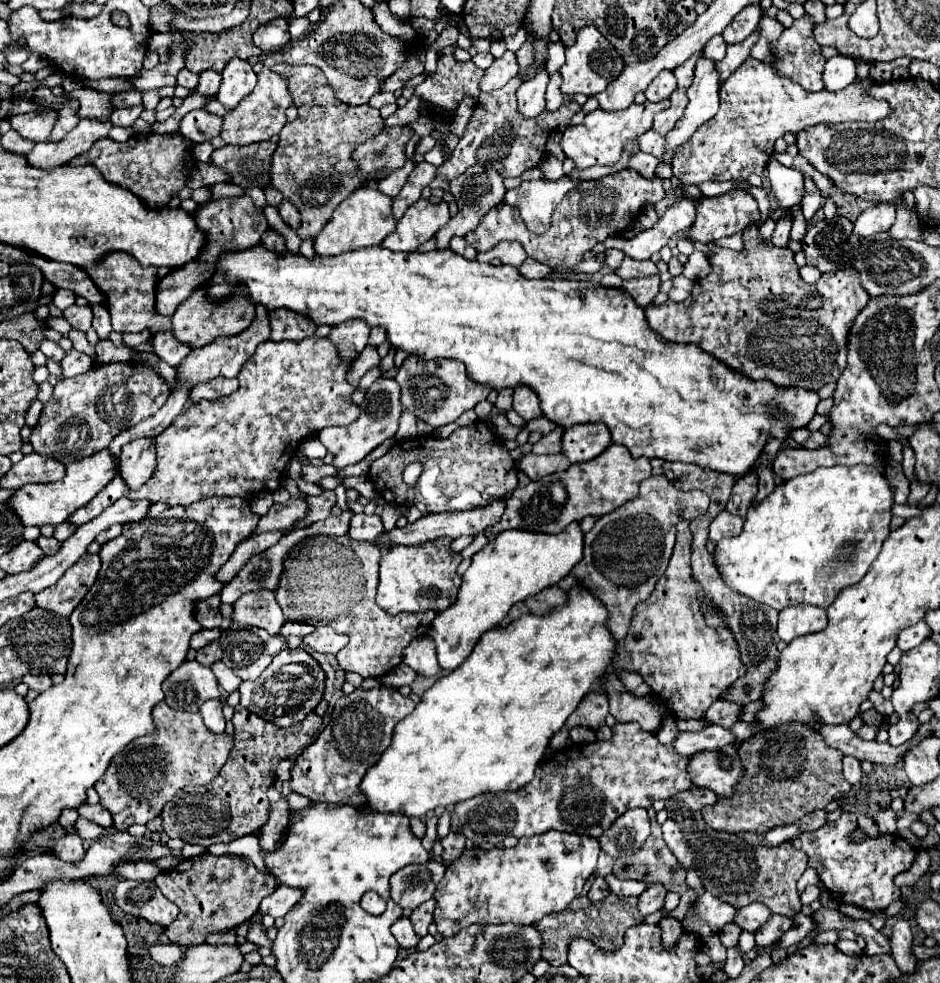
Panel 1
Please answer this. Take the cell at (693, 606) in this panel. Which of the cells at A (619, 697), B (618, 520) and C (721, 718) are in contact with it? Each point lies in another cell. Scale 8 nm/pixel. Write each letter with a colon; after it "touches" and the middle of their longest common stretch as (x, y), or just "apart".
A: touches (659, 699)
B: touches (656, 581)
C: touches (710, 706)

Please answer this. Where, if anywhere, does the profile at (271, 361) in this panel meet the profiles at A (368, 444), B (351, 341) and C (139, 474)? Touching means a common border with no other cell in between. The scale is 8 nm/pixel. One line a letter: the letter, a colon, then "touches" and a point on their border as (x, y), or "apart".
A: touches (340, 425)
B: touches (337, 351)
C: touches (154, 467)

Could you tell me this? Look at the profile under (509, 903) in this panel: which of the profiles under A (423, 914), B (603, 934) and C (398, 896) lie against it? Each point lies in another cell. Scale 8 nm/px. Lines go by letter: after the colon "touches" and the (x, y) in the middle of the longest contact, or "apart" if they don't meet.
A: touches (434, 909)
B: touches (558, 911)
C: touches (439, 882)

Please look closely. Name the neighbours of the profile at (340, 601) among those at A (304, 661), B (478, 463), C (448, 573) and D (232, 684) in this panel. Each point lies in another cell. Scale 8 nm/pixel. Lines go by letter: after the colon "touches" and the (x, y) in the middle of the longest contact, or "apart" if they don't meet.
A: apart
B: apart
C: touches (385, 610)
D: apart

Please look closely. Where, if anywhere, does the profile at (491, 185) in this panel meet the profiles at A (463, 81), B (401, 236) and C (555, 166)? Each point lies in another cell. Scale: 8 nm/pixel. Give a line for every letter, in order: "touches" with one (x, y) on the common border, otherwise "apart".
A: apart
B: touches (442, 226)
C: apart

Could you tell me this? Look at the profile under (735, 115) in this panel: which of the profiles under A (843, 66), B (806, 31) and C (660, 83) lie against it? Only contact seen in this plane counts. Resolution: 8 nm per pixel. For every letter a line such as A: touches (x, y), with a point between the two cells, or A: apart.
A: touches (839, 90)
B: touches (794, 81)
C: apart

